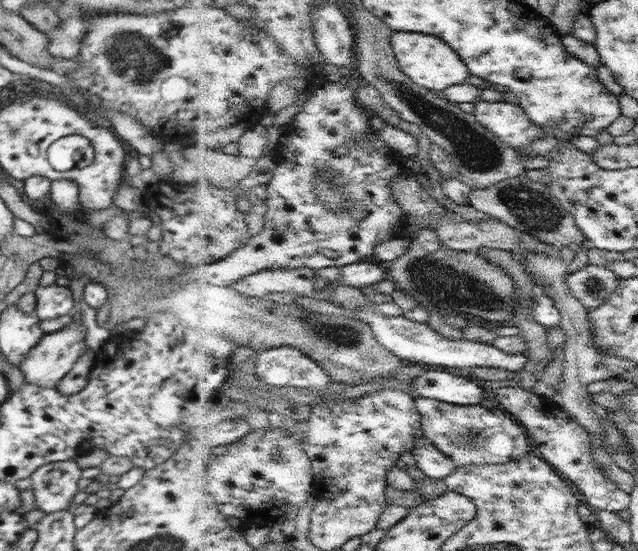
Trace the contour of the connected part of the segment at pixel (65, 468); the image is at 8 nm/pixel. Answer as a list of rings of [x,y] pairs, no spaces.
[[[73,460],[54,462],[37,468],[31,476],[35,506],[45,513],[63,511],[78,493],[82,469]]]

